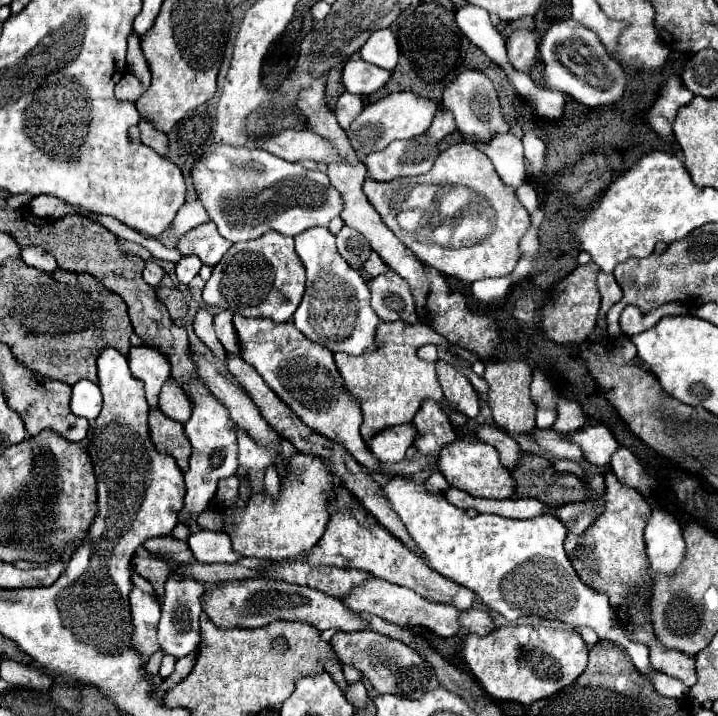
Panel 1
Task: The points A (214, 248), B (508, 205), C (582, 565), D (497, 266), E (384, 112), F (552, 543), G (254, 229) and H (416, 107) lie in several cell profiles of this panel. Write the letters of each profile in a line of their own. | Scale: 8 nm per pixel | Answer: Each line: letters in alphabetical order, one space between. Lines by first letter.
A
B D
C
E H
F
G

